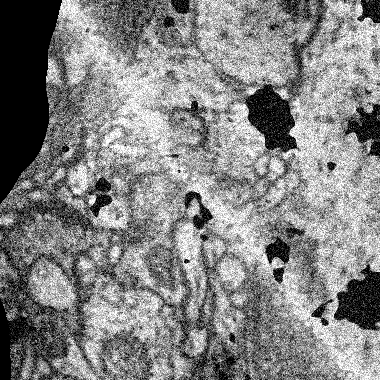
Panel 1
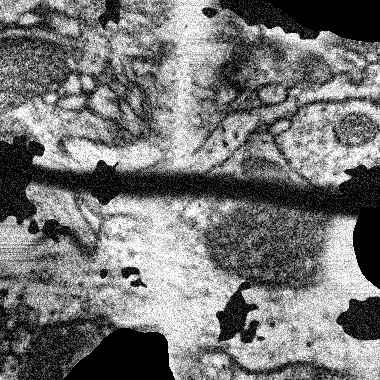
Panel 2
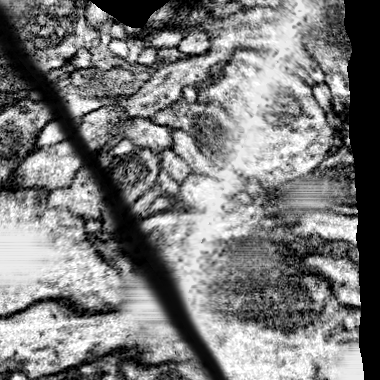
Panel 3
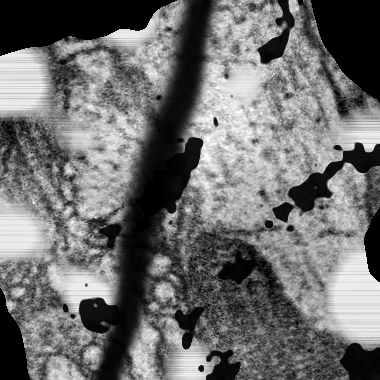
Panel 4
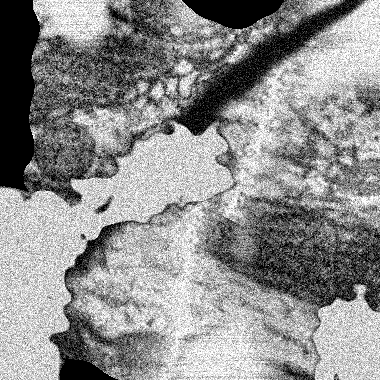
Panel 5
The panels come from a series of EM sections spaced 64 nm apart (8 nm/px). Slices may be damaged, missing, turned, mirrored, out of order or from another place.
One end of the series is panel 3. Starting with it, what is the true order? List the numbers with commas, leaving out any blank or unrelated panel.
3, 2, 5, 1, 4

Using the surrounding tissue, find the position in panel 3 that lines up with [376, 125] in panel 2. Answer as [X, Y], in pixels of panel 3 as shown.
[300, 102]

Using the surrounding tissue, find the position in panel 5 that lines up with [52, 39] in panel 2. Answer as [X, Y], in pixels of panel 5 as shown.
[105, 47]

